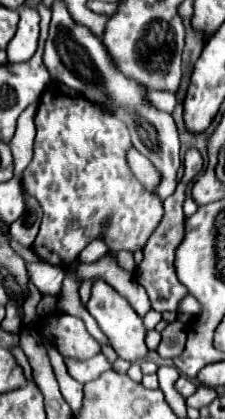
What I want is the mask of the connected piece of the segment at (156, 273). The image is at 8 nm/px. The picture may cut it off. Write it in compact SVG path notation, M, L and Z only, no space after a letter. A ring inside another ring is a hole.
M190 148L184 156L184 178L182 182L178 184L176 192L164 200L164 218L160 220L160 226L156 226L156 230L152 232L152 236L148 238L148 242L144 244L142 252L144 252L144 260L138 264L138 270L136 270L136 280L138 284L144 286L144 290L148 292L150 296L150 304L152 304L152 310L158 310L158 312L164 312L164 310L172 310L176 312L176 306L178 302L188 294L188 290L178 282L176 278L176 270L174 270L174 250L178 246L178 242L182 240L182 234L184 234L184 214L182 214L182 202L184 202L184 188L186 188L186 182L192 180L200 170L202 170L202 164L204 164L204 158L200 154L198 148Z

